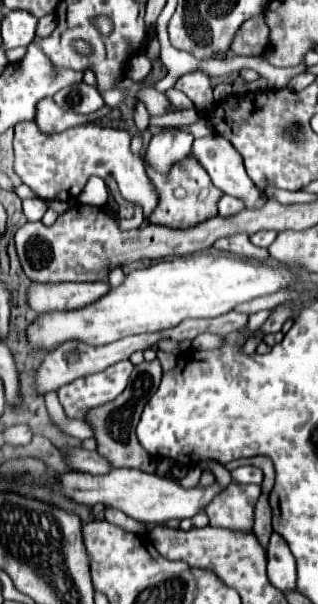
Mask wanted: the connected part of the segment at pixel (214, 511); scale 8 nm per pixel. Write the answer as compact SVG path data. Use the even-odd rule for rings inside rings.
M232 482L220 496L216 496L216 500L212 500L206 510L210 526L248 532L254 522L254 506L258 496L260 486Z

